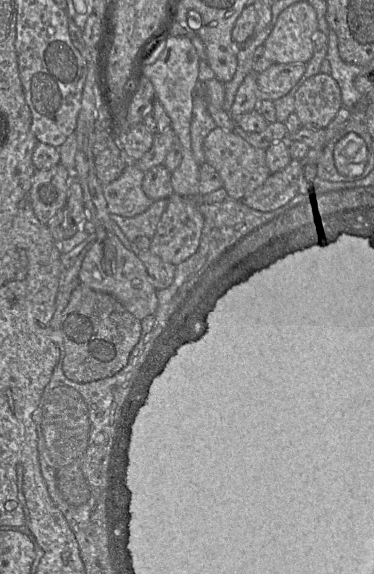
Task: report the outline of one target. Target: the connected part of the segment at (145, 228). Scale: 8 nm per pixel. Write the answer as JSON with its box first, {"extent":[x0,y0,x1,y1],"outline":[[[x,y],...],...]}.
{"extent":[110,198,167,242],"outline":[[[167,198],[154,201],[143,213],[134,217],[123,217],[110,213],[110,218],[120,227],[130,242],[134,242],[140,236],[146,236],[151,240],[167,202]]]}

